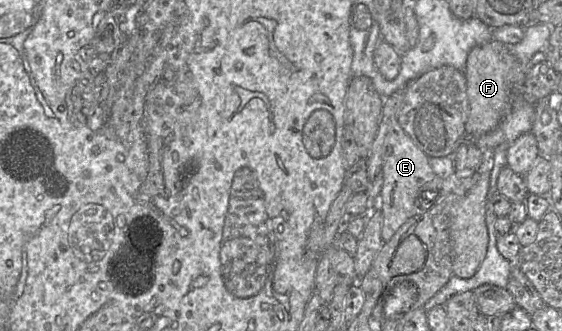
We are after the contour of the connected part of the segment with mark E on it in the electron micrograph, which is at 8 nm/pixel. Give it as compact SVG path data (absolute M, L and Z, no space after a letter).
M395 121L385 138L383 155L383 185L377 207L383 217L382 239L390 240L397 230L410 218L416 215L414 199L417 191L436 177L429 164L429 156L421 151L412 139Z

